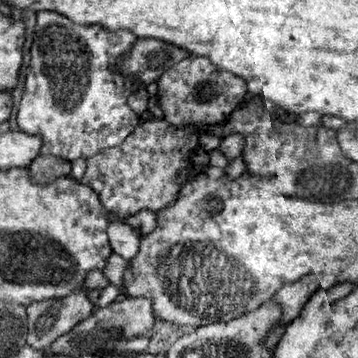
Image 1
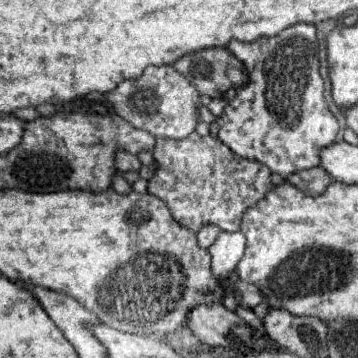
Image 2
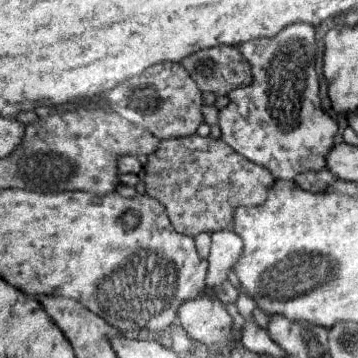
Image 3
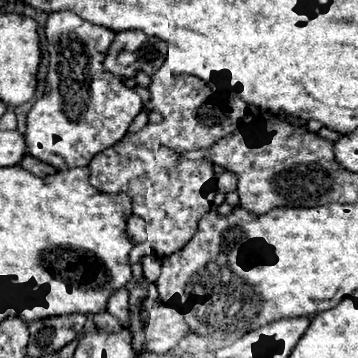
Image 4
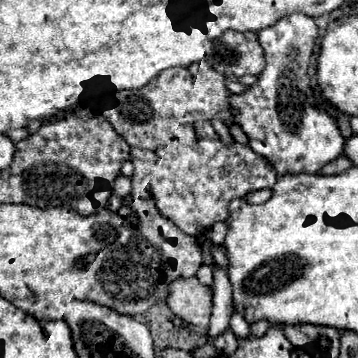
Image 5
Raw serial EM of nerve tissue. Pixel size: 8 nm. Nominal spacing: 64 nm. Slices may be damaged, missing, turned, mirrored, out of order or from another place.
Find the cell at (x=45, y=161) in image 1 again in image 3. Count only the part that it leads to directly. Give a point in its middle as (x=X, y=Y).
(x=316, y=183)

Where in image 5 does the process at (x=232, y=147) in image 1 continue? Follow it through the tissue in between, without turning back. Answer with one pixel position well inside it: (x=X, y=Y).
(x=123, y=187)

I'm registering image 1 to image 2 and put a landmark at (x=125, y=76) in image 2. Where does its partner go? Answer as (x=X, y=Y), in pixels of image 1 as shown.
(x=228, y=66)

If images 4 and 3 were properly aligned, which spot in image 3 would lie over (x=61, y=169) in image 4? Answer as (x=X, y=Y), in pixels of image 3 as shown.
(x=298, y=182)

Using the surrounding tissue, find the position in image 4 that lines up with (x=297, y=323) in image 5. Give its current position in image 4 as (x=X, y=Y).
(x=68, y=321)

